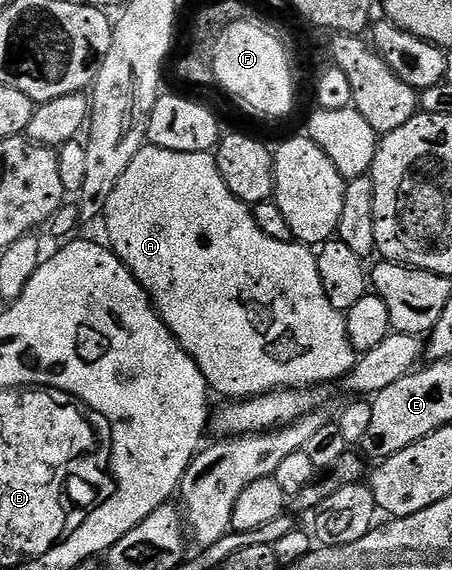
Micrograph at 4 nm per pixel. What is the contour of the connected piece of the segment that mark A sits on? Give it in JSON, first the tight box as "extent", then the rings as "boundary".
{"extent":[101,143,357,399],"boundary":[[[150,143],[144,145],[141,151],[137,151],[133,163],[125,167],[125,175],[121,175],[117,187],[113,187],[113,195],[109,195],[109,203],[101,221],[102,224],[107,224],[106,244],[118,255],[121,263],[125,263],[137,283],[141,283],[141,287],[147,290],[159,318],[179,340],[183,350],[195,360],[197,367],[201,367],[208,386],[218,396],[220,393],[221,396],[227,397],[223,399],[259,397],[263,393],[273,392],[274,389],[323,387],[328,384],[326,381],[338,382],[355,365],[357,354],[349,339],[346,316],[340,309],[333,307],[333,303],[329,303],[329,295],[321,285],[318,256],[308,246],[296,240],[281,243],[277,239],[269,239],[269,235],[265,235],[265,231],[257,227],[252,206],[237,199],[233,191],[225,187],[225,179],[221,179],[221,171],[211,153],[182,153],[162,149]]]}

